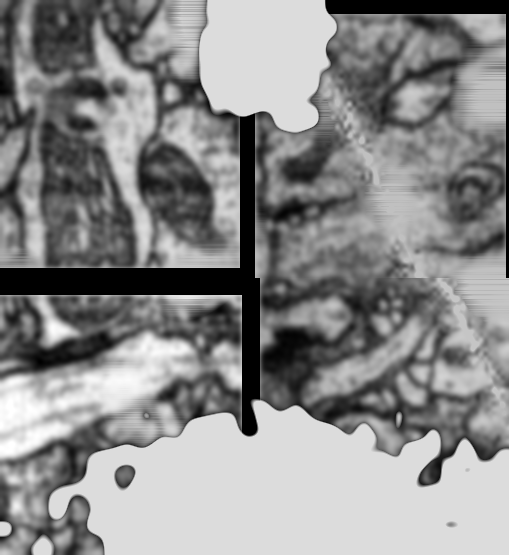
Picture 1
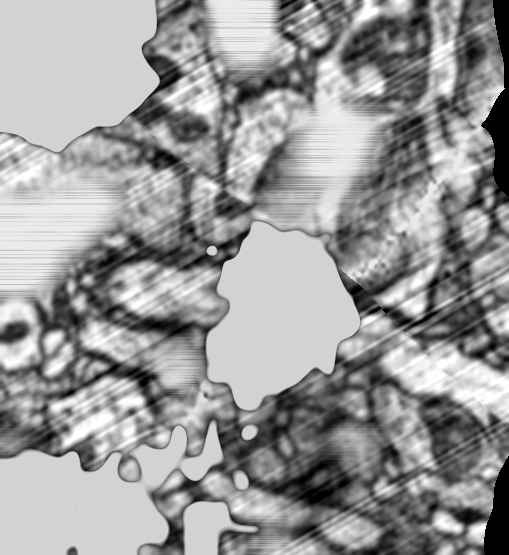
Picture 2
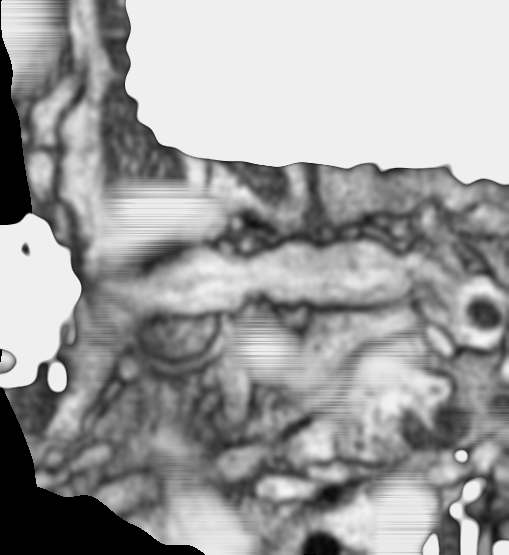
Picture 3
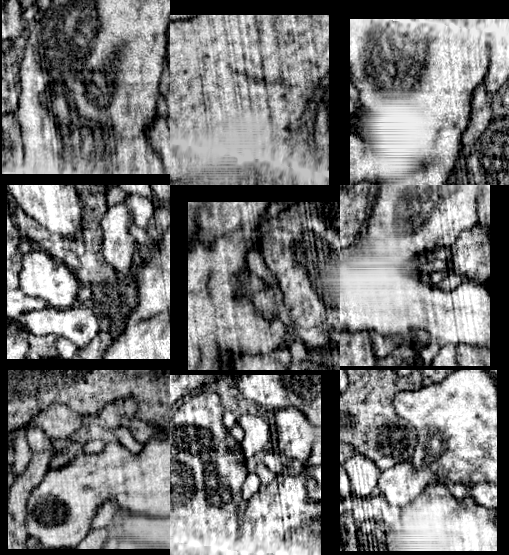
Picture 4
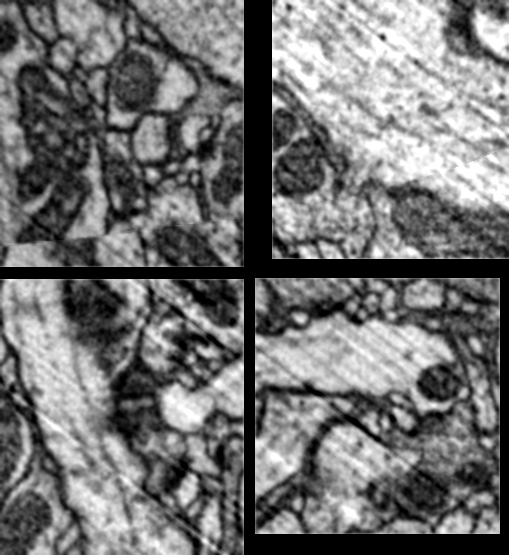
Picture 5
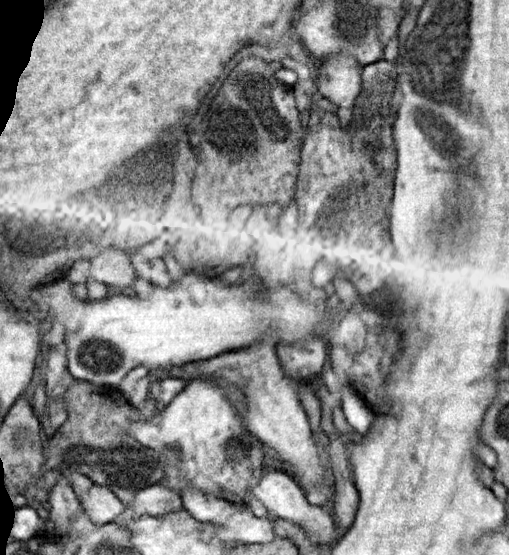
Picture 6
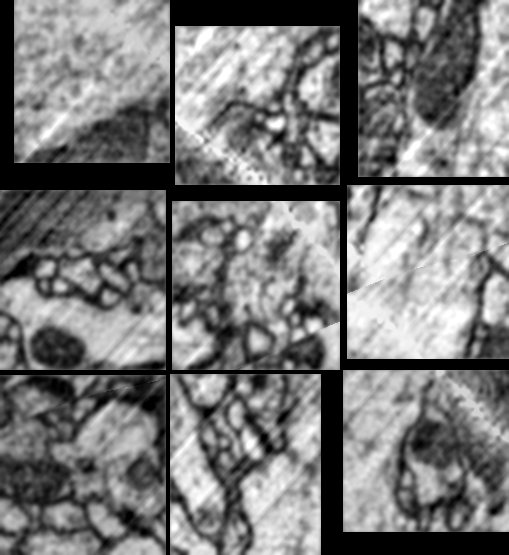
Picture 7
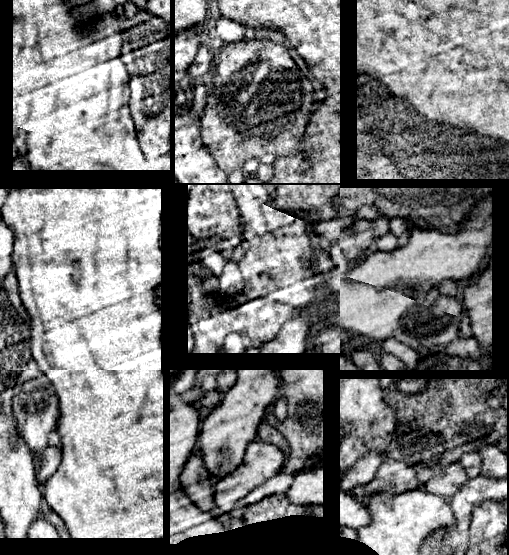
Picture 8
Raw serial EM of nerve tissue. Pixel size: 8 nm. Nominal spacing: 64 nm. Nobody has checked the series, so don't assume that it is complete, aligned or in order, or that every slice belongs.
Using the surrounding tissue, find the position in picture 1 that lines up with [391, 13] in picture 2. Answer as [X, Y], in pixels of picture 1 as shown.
[77, 36]

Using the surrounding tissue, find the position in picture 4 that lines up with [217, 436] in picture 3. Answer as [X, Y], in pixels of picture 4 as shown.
[136, 275]

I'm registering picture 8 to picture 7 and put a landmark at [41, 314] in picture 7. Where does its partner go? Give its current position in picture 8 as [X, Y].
[407, 273]

